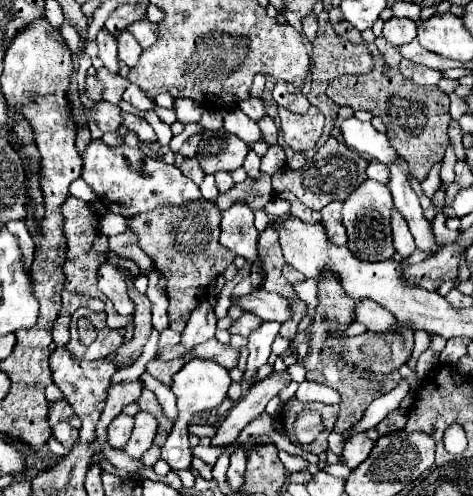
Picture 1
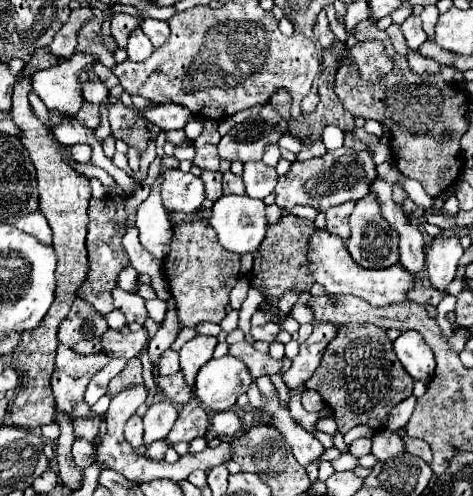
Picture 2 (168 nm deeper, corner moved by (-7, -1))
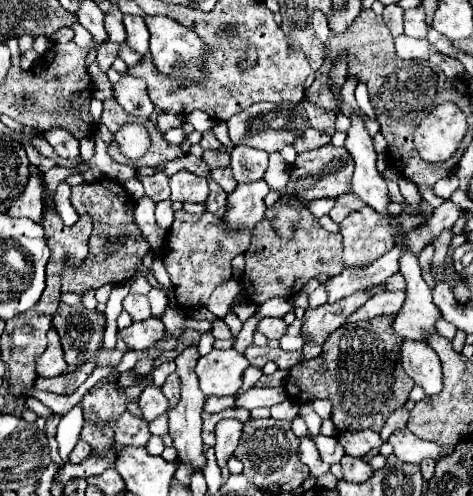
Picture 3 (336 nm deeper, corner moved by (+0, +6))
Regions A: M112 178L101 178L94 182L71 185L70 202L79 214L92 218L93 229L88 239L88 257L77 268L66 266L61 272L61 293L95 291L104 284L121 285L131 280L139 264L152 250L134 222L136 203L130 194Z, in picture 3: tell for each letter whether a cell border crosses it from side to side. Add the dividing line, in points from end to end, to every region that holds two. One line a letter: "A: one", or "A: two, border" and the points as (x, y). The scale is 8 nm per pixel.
A: one

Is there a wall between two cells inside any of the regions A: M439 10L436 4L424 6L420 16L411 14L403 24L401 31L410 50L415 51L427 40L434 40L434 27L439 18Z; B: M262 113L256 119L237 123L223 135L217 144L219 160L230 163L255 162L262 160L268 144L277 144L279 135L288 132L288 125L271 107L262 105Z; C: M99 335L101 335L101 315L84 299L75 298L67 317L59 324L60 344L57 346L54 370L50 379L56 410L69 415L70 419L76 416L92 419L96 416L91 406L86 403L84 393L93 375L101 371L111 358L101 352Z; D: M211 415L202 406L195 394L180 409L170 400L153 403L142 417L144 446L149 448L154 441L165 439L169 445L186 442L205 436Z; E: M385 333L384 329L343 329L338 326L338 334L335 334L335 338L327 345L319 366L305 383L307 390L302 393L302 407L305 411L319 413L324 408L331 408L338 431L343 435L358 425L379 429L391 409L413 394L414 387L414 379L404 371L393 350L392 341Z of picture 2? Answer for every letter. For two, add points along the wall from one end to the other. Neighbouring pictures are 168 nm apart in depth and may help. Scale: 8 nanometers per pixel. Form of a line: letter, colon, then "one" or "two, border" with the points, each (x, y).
A: two, border (420, 16), (421, 28), (428, 39)
B: one
C: two, border (60, 344), (65, 344), (80, 354), (100, 352)
D: two, border (180, 409), (173, 424), (165, 439)
E: two, border (307, 389), (315, 390), (327, 407)

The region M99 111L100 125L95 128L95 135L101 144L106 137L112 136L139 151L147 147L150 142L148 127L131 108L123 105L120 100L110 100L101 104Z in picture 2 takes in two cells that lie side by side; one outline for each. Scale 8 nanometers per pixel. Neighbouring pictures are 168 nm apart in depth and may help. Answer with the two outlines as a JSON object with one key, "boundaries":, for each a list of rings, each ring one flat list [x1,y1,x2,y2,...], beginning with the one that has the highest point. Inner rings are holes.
{"boundaries":[[[110,100,108,103,99,106,100,125,95,128,95,135,101,144,103,144,106,137,109,137,111,134,110,123,108,122,108,109,110,109,113,103,113,100]],[[120,100,113,102,108,109,110,136,116,140,122,139,128,146,133,146,139,151,144,150,150,142,145,122]]]}

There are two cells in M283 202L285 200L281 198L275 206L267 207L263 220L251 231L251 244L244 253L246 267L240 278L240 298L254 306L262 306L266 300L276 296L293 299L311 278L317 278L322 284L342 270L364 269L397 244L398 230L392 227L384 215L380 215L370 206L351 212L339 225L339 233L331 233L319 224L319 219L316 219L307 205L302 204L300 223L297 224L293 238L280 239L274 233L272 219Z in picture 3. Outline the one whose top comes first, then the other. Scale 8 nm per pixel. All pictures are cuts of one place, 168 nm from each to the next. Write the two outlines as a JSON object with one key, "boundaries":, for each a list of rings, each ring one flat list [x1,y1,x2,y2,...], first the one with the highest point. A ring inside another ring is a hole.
{"boundaries":[[[281,198,275,206,267,207,263,220,251,231,251,244,244,253,246,267,240,278,240,298,254,306,262,306,266,300,276,298,276,296,293,299,294,296,300,294,311,278,317,278,322,284,345,270,342,262,343,238,341,234,327,232,306,204,301,206,301,219,293,238,280,239,280,236,274,233,272,219,283,202,285,200]],[[374,208,351,212,339,225,345,269,364,269,394,248,398,230]]]}

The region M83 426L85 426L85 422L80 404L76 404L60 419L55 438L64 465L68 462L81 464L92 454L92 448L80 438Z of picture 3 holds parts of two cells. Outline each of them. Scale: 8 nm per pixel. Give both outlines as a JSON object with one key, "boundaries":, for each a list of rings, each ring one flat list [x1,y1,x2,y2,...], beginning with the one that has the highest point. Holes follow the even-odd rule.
{"boundaries":[[[76,404,70,412,63,414,62,419,60,419,55,438,59,445,59,453,64,465,70,462,70,452,81,440,80,435,83,426,85,426,85,422,80,404]],[[80,440,76,447,73,448,70,452,69,459,72,464,81,464,84,460,87,460,92,454,92,448,89,447,89,444]]]}

